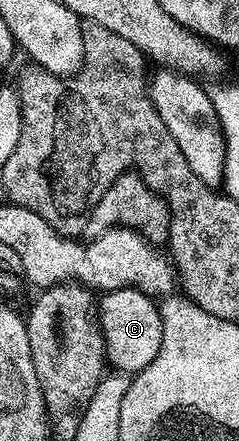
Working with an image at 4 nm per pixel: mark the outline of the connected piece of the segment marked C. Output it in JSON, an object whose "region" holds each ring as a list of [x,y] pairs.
{"region":[[[118,289],[102,294],[97,301],[97,320],[103,331],[105,361],[112,370],[134,375],[157,359],[161,347],[161,315],[159,305],[148,294],[139,289]]]}

